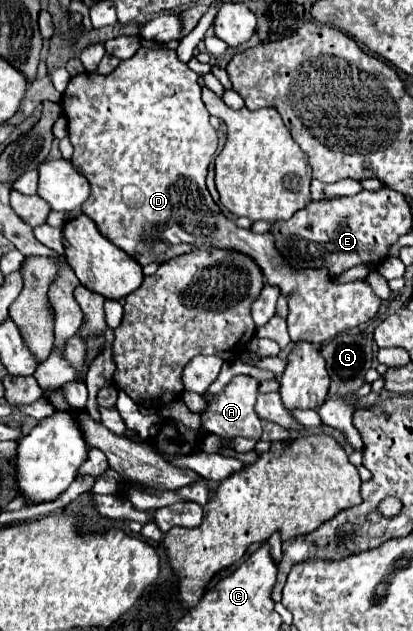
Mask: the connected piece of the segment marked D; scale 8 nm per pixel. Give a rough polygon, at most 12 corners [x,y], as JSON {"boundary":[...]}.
{"boundary":[[140,47],[62,95],[86,213],[142,267],[232,249],[292,343],[370,321],[368,281],[292,269],[214,203],[198,75]]}

